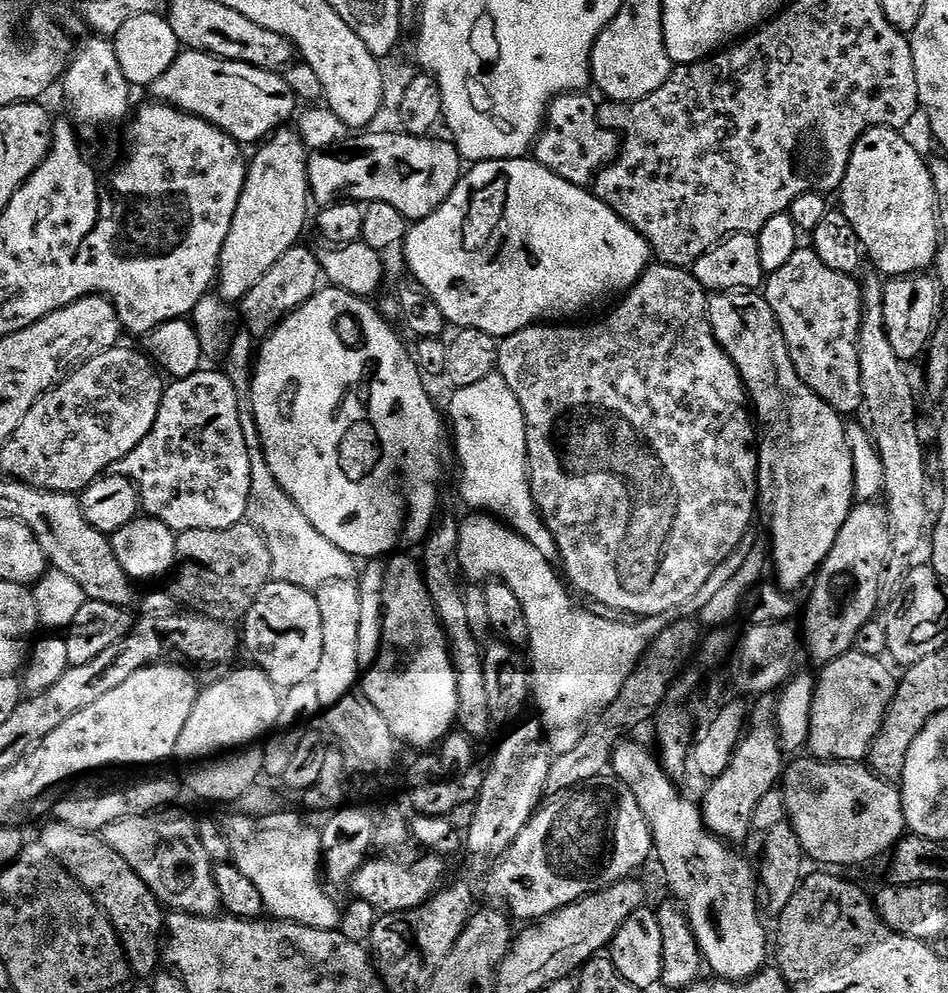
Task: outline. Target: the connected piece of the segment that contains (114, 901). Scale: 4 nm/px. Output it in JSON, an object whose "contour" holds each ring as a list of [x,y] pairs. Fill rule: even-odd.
{"contour":[[[50,820],[38,836],[38,840],[107,914],[119,935],[129,969],[135,975],[137,973],[140,976],[151,977],[160,962],[158,936],[163,935],[166,916],[163,905],[146,886],[146,882],[138,878],[130,862],[126,862],[126,858],[122,858],[118,850],[110,850],[103,835],[76,830],[57,820]]]}

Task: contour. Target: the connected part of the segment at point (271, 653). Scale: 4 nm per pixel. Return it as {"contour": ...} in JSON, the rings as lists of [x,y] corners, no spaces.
{"contour":[[[281,580],[269,582],[242,621],[242,648],[256,659],[253,660],[255,667],[262,669],[275,682],[277,689],[287,690],[302,686],[307,680],[315,681],[318,662],[322,662],[322,613],[318,610],[315,591]]]}

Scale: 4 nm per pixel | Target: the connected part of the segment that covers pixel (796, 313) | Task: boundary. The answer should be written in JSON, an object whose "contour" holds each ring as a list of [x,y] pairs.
{"contour":[[[801,247],[782,270],[767,277],[762,288],[764,299],[780,323],[801,382],[841,414],[864,408],[862,366],[858,362],[858,334],[864,307],[861,285],[847,274],[839,267],[827,265],[811,247]]]}

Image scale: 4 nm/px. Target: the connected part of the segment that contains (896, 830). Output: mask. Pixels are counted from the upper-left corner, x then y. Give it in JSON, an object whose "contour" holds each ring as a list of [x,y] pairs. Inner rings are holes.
{"contour":[[[815,758],[808,760],[796,760],[787,765],[786,771],[782,777],[782,791],[784,794],[784,810],[786,820],[792,825],[794,834],[797,835],[798,842],[803,848],[803,855],[810,861],[821,860],[821,865],[832,866],[828,864],[868,864],[871,860],[876,860],[879,856],[887,857],[892,849],[904,839],[906,835],[906,825],[904,822],[904,811],[902,810],[902,798],[900,797],[899,787],[895,783],[884,780],[876,775],[871,767],[865,766],[860,762],[825,762]],[[836,800],[836,808],[828,809],[828,803]]]}

